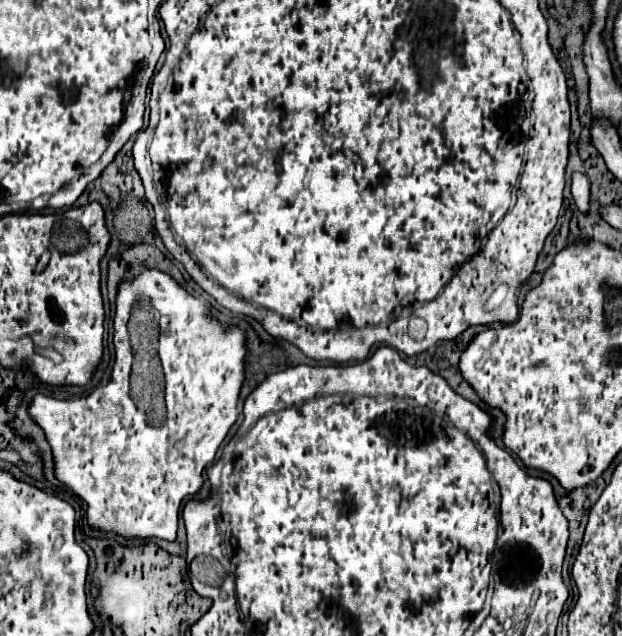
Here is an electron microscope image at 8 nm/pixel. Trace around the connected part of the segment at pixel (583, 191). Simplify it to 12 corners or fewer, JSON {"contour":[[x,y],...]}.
{"contour":[[572,175],[572,197],[580,211],[588,211],[586,175]]}

